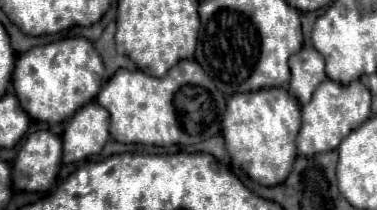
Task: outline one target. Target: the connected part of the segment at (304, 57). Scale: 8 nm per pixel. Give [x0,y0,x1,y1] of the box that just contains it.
[290,49,326,105]

